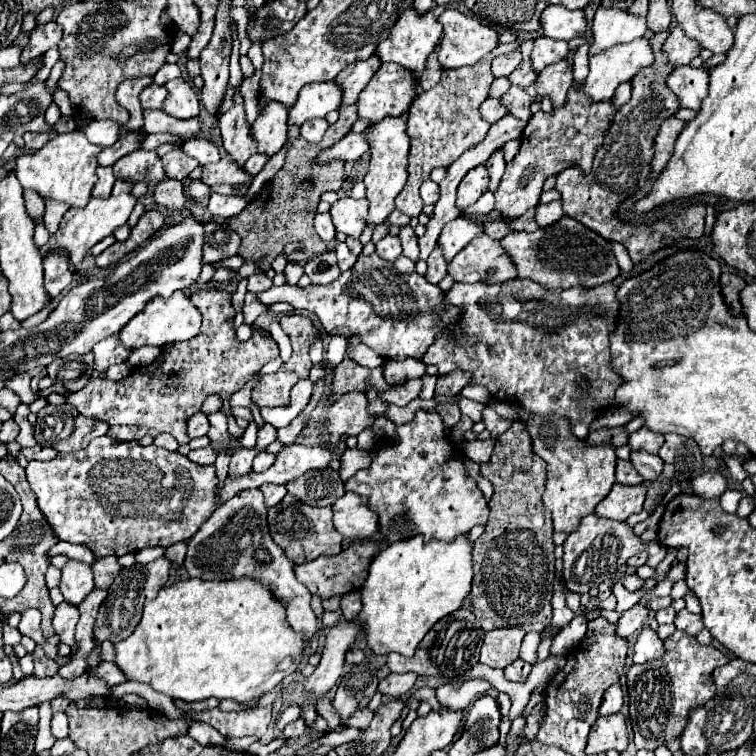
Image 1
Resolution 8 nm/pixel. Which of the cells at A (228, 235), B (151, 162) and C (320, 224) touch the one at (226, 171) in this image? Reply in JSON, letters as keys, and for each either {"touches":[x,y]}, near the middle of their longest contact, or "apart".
{"A":"apart","B":"apart","C":"apart"}

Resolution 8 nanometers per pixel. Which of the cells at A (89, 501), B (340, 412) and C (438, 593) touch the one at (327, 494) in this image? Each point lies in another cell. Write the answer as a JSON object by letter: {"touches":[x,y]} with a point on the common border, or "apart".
{"A":{"touches":[305,472]},"B":"apart","C":"apart"}

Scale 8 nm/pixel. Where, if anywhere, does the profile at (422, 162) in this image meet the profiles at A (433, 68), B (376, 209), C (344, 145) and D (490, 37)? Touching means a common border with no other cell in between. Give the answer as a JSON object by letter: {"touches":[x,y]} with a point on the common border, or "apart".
{"A":{"touches":[435,84]},"B":{"touches":[407,159]},"C":"apart","D":{"touches":[472,63]}}

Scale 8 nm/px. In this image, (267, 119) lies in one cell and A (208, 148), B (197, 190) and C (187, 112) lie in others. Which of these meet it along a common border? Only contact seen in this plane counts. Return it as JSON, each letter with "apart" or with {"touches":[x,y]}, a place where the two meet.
{"A":"apart","B":"apart","C":"apart"}

